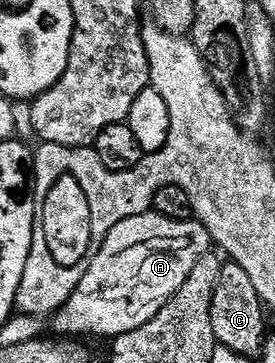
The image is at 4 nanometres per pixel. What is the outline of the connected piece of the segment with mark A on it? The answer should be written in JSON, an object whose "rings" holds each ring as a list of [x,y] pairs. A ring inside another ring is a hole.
{"rings":[[[149,212],[114,224],[104,243],[84,266],[82,280],[78,280],[70,300],[51,315],[52,330],[56,333],[53,335],[93,334],[111,340],[142,328],[142,324],[150,324],[178,288],[186,284],[186,276],[194,272],[194,264],[213,246],[208,229],[195,220],[179,222]]]}

